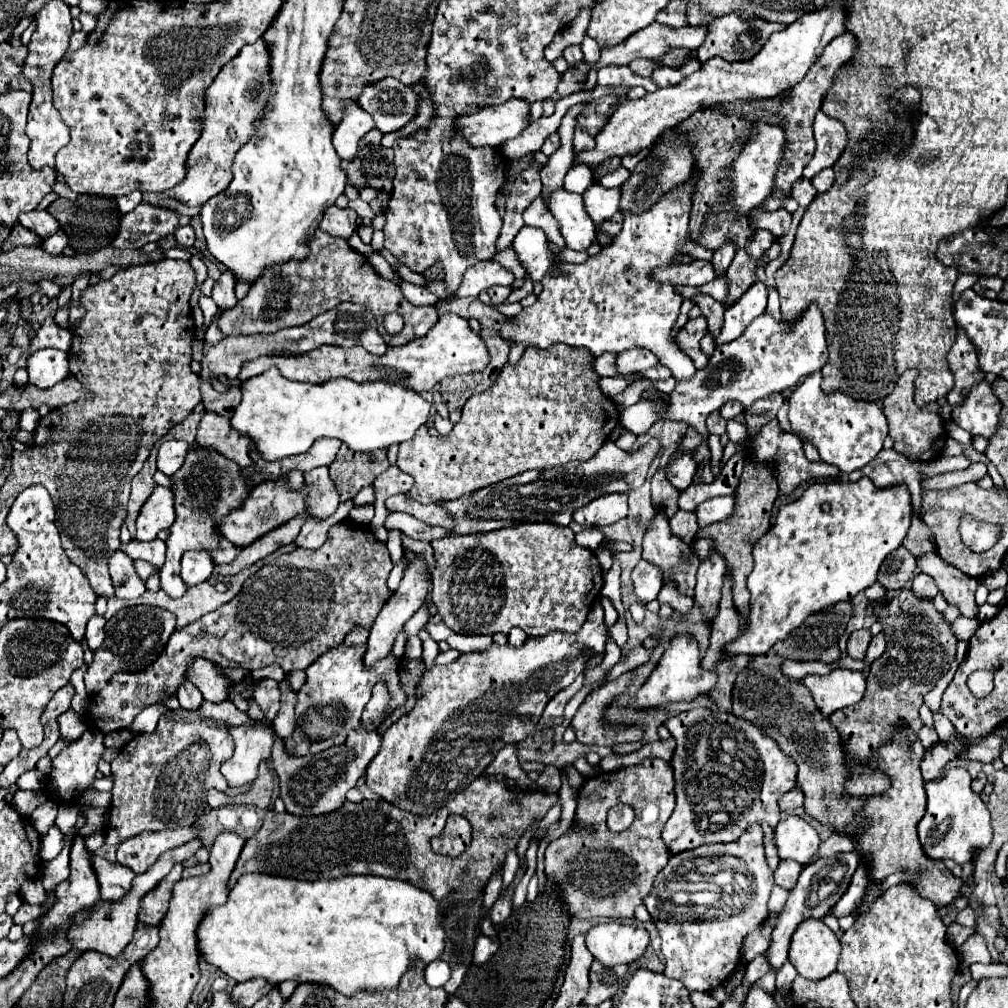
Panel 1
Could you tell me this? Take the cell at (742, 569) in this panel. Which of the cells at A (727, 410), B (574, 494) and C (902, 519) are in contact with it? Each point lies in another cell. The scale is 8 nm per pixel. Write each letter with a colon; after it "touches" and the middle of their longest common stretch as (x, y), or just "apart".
A: apart
B: apart
C: touches (751, 570)

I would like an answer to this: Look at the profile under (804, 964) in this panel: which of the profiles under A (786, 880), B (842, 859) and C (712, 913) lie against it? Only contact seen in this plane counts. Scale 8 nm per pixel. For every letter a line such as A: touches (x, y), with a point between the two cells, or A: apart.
A: apart
B: touches (796, 930)
C: apart

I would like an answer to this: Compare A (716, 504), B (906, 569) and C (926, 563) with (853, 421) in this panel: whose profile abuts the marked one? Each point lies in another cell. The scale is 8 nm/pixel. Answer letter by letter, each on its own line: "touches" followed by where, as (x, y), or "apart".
A: apart
B: apart
C: apart

